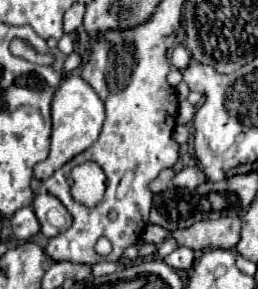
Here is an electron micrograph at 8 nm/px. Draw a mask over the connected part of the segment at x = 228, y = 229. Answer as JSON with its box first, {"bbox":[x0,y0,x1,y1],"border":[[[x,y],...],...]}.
{"bbox":[172,216,242,252],"border":[[[222,216],[218,220],[196,222],[190,228],[174,230],[172,238],[178,246],[188,246],[194,252],[202,252],[208,248],[228,248],[232,250],[240,240],[242,220],[238,216]]]}

